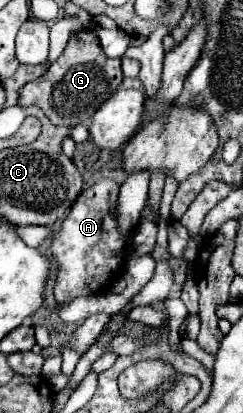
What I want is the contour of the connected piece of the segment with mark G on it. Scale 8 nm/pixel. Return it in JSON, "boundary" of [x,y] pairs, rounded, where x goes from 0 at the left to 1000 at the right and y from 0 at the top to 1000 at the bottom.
{"boundary":[[[337,73],[280,102],[255,136],[206,160],[181,184],[140,199],[107,199],[82,213],[74,252],[156,257],[189,286],[222,295],[222,305],[305,310],[313,300],[370,295],[387,271],[486,218],[502,189],[494,140],[444,140],[412,116],[403,92],[379,77]]]}

